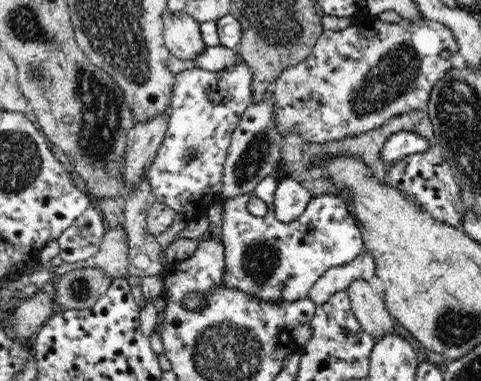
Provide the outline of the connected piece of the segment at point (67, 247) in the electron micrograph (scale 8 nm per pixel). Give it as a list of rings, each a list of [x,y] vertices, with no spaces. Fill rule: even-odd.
[[[89,206],[84,213],[56,240],[65,263],[79,263],[93,257],[108,232],[105,218]]]

